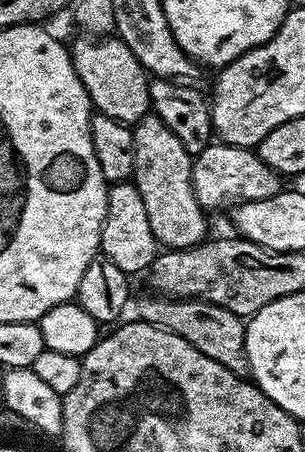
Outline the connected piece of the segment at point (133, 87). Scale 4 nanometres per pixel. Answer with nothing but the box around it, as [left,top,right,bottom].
[70,35,152,127]

